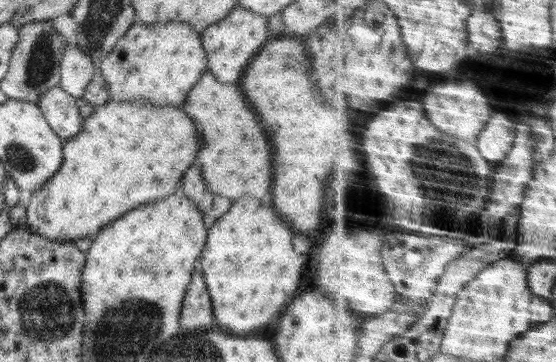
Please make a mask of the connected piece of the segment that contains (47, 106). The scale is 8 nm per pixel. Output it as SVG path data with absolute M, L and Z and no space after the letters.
M60 86L47 89L37 105L49 123L49 127L64 141L75 137L81 131L84 119L79 112L76 100L65 93Z

